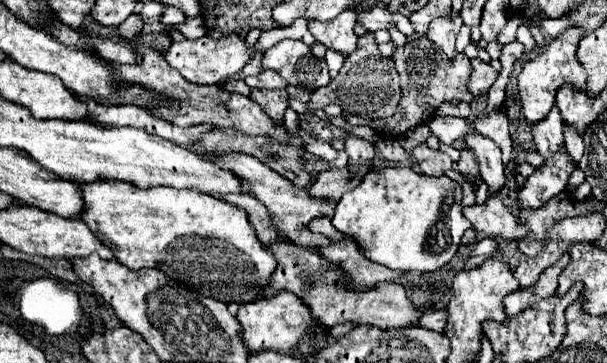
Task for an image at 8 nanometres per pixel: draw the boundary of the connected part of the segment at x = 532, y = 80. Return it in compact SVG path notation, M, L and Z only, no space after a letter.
M569 27L557 39L553 39L537 59L531 59L523 65L523 71L519 73L517 81L519 81L519 97L521 97L521 105L523 105L523 115L529 125L539 123L539 119L545 119L545 115L549 115L551 107L555 105L555 95L563 85L573 85L575 89L585 89L587 75L575 55L577 45L583 35L585 35L583 29Z

